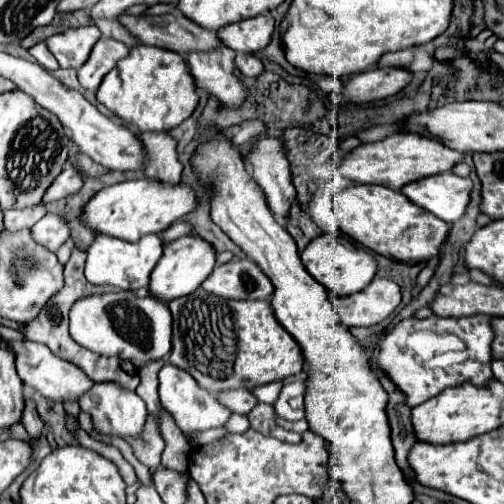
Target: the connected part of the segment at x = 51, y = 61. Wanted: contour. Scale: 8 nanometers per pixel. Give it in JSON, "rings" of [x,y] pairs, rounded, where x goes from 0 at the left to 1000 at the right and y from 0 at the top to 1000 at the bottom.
{"rings":[[[77,83],[77,87],[69,87],[65,95],[58,95],[58,107],[62,107],[85,135],[93,135],[93,139],[113,139],[113,135],[117,135],[113,119],[97,107],[89,83]]]}

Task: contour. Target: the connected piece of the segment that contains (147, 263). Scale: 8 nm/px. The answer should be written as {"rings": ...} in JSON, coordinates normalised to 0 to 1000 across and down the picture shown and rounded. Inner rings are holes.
{"rings":[[[192,468],[185,484],[173,488],[173,524],[169,524],[169,552],[188,563],[188,567],[232,567],[244,575],[272,575],[288,571],[296,563],[296,544],[308,532],[308,524],[319,512],[319,476],[304,468],[284,468],[276,480],[248,480],[236,472],[216,472],[216,468]]]}

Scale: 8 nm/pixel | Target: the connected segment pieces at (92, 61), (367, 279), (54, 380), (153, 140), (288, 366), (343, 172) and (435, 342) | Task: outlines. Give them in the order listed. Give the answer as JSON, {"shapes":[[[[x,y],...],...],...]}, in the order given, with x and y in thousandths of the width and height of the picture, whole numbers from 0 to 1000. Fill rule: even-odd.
{"shapes":[[[[196,75],[177,107],[177,119],[157,135],[157,163],[173,179],[192,179],[204,151],[228,135],[228,127],[256,111],[256,91],[244,83],[232,83],[224,75]]],[[[645,464],[629,468],[625,476],[609,484],[609,492],[597,500],[597,520],[605,536],[637,567],[645,567],[645,575],[657,587],[696,587],[704,579],[716,579],[724,567],[736,563],[736,556],[744,552],[744,536],[748,536],[748,520],[728,496],[708,492],[692,472],[681,472],[681,468],[653,472]]],[[[58,675],[54,679],[22,679],[22,687],[34,702],[38,750],[54,766],[77,774],[97,794],[109,794],[109,798],[121,798],[121,802],[125,798],[153,798],[169,778],[177,778],[188,766],[188,758],[157,726],[149,726],[145,718],[129,718],[125,710],[105,706],[93,687],[81,687],[73,679],[58,679]]],[[[280,266],[288,282],[288,302],[296,306],[296,325],[288,329],[288,353],[304,353],[331,365],[351,365],[359,357],[359,321],[351,313],[347,278],[335,266]]],[[[403,571],[387,575],[367,591],[351,591],[335,599],[335,615],[343,623],[343,694],[335,702],[335,718],[367,738],[375,738],[391,762],[423,782],[466,774],[490,762],[494,774],[546,758],[593,746],[601,738],[601,702],[585,671],[554,643],[542,623],[534,595],[442,595],[423,583],[407,583]]],[[[792,262],[792,266],[768,270],[752,282],[712,286],[696,302],[681,306],[673,317],[669,345],[696,357],[700,365],[756,365],[756,369],[768,369],[776,377],[792,377],[808,361],[887,341],[911,317],[919,317],[919,306],[879,290],[871,278],[843,274],[831,266]]],[[[942,623],[927,631],[808,631],[796,635],[760,675],[748,722],[780,750],[780,758],[808,782],[812,802],[827,806],[875,774],[915,758],[942,758],[958,766],[974,746],[974,687],[978,659],[970,655],[970,627]]]]}

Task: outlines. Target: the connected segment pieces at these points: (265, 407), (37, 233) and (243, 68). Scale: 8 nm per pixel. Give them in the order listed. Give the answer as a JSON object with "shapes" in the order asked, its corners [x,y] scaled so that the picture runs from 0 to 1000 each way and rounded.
{"shapes":[[[[514,798],[494,817],[494,837],[498,837],[498,849],[514,853],[518,861],[534,861],[534,865],[542,865],[550,873],[562,873],[562,877],[573,877],[573,881],[597,877],[597,861],[593,857],[569,853],[569,849],[550,841],[550,821],[546,821],[546,810],[538,802]]],[[[93,425],[62,452],[62,472],[97,500],[113,500],[113,492],[137,472],[137,452],[113,425]]],[[[470,107],[466,127],[482,151],[514,151],[522,143],[522,123],[506,107]]]]}

